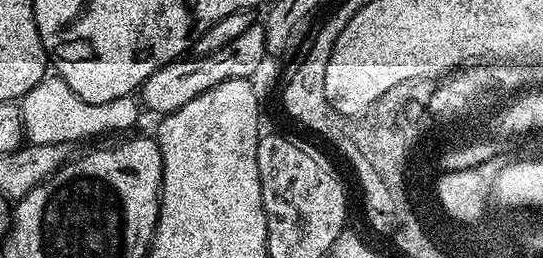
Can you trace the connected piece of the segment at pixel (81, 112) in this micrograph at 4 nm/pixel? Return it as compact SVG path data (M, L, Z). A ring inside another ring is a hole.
M56 74L45 75L44 80L19 101L18 107L25 137L31 143L70 143L73 146L79 145L79 140L104 136L107 132L131 133L142 113L141 101L135 95L114 98L114 102L86 102Z

